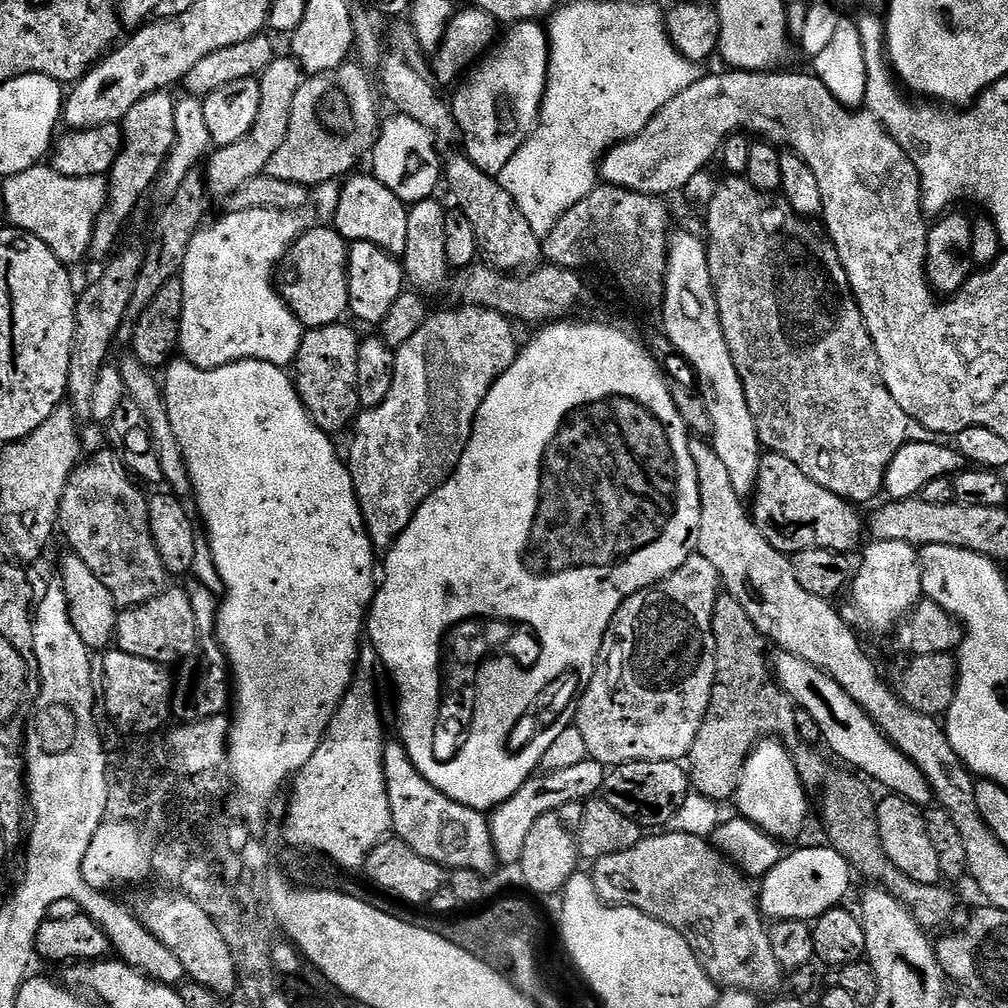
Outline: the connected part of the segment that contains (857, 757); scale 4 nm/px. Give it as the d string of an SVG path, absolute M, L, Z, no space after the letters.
M776 650L773 653L770 668L776 683L784 689L796 708L806 710L814 717L814 722L818 722L821 741L825 745L828 743L829 750L838 759L845 760L849 769L863 774L869 781L877 780L882 787L888 788L884 790L906 798L911 804L928 806L933 803L932 787L928 785L922 770L918 770L910 758L903 756L900 749L885 738L877 724L864 713L862 706L858 706L858 702L854 702L850 694L846 694L846 690L842 690L842 686L830 678L830 674L818 670L818 666L810 666L810 662L789 652Z

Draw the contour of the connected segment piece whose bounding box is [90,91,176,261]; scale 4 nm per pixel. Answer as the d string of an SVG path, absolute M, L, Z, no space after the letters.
M167 91L155 92L142 102L134 102L130 106L130 114L122 121L124 145L120 148L118 158L114 162L108 182L108 205L102 210L100 220L92 235L91 259L103 261L117 251L116 243L120 240L120 231L124 223L132 216L132 211L140 204L140 195L147 188L155 185L164 163L168 160L170 150L174 146L174 110L176 100Z

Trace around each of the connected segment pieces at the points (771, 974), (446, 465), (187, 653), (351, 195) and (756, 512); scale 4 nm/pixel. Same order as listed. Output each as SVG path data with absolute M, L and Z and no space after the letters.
M660 830L655 834L645 835L637 844L630 846L628 850L622 850L618 854L606 854L606 858L598 858L591 865L590 875L594 882L594 890L598 890L598 894L604 903L614 904L618 908L633 908L639 912L644 912L650 918L654 918L658 922L678 930L678 934L682 934L682 938L686 938L690 950L694 950L702 970L706 970L708 977L721 989L744 989L744 991L753 994L772 992L779 986L780 979L786 976L786 972L780 967L778 959L774 958L773 947L770 946L770 938L768 937L769 925L761 913L757 889L753 885L751 888L748 885L751 884L749 877L745 876L732 861L727 860L721 852L716 851L715 847L705 837L695 836L694 834L682 834L671 830Z
M457 307L457 312L429 315L427 321L402 347L395 349L394 386L386 402L361 411L354 421L356 433L346 452L346 463L366 530L376 550L392 547L402 530L410 526L418 506L454 474L472 437L472 427L486 394L497 378L516 361L518 343L513 321L485 308Z
M171 588L150 598L150 602L125 608L117 615L114 644L119 651L134 654L134 658L146 658L150 662L165 666L179 665L197 655L197 609L187 591Z
M353 175L343 181L340 197L334 202L336 233L349 242L353 240L374 242L374 246L386 250L390 255L397 258L403 257L406 250L406 218L409 205L399 200L394 190L382 186L382 182L377 180L375 175L367 175Z
M769 451L761 455L750 515L762 538L766 538L774 550L795 554L817 548L852 554L856 547L861 547L860 539L866 536L866 520L860 517L860 512L857 505L818 486L814 478L806 478L790 458Z

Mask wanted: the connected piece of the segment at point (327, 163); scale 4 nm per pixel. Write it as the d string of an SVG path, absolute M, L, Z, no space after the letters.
M353 62L339 64L334 70L320 72L317 76L308 76L294 94L294 106L290 110L290 126L286 138L270 158L267 175L282 178L282 182L298 182L305 186L322 186L331 180L339 181L353 171L352 167L360 159L367 157L376 144L380 134L382 115L376 106L378 92L368 81L368 76Z

